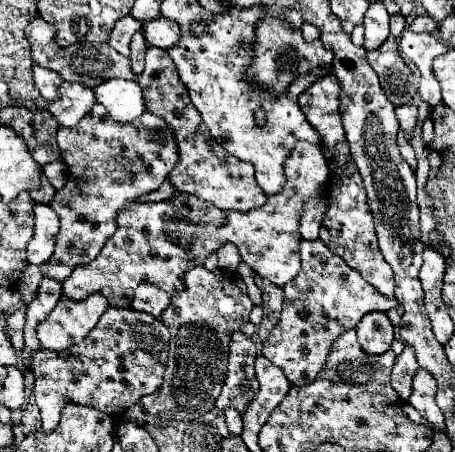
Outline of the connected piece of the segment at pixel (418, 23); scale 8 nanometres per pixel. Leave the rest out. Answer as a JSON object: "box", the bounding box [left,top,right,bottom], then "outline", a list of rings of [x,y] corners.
{"box":[411,16,437,32],"outline":[[[421,16],[421,18],[415,18],[411,22],[411,28],[417,30],[417,32],[433,32],[437,28],[437,22],[429,16]]]}

